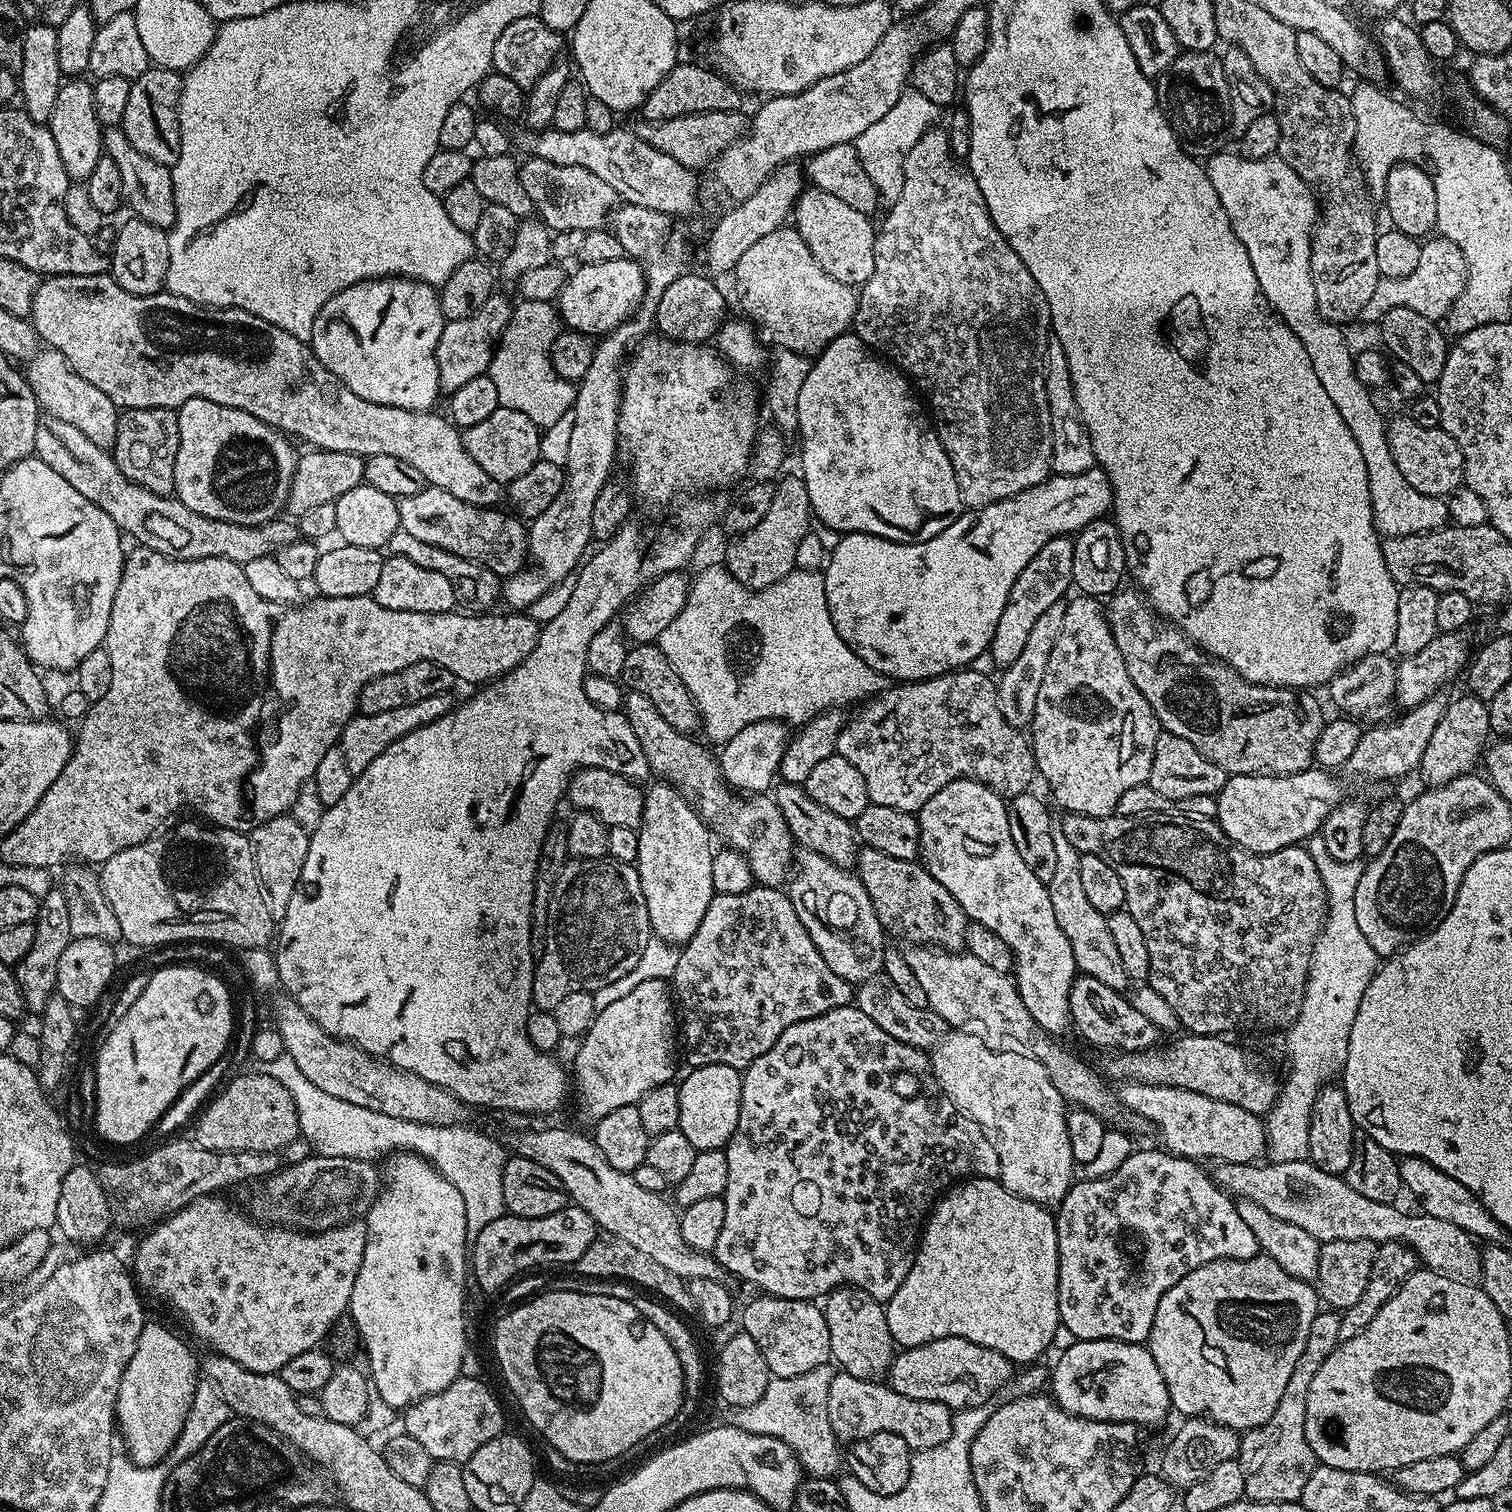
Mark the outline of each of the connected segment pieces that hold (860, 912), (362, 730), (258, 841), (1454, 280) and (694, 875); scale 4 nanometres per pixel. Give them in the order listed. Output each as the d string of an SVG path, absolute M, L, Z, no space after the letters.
M797 851L786 895L802 926L806 926L806 934L810 934L814 946L818 946L818 954L826 958L826 966L830 966L838 978L855 986L882 971L886 933L878 922L878 914L874 914L870 894L866 894L855 871L834 866L830 858L822 858L817 852Z
M447 692L434 694L430 698L421 698L419 702L414 702L411 706L398 706L394 710L382 710L382 714L359 714L353 716L352 721L342 730L338 746L342 754L346 757L346 766L350 769L352 777L358 777L386 746L398 742L406 734L442 718L447 712L452 711L454 707L453 697Z
M291 814L270 818L250 833L256 872L260 876L260 887L268 897L268 909L273 921L283 920L286 906L290 906L290 897L294 895L294 886L298 886L302 865L306 862L309 835Z
M1439 234L1425 239L1420 249L1422 254L1418 266L1413 272L1406 274L1406 278L1382 278L1378 286L1374 286L1374 295L1360 311L1361 321L1379 321L1392 308L1409 308L1437 322L1443 321L1443 316L1445 319L1451 313L1454 302L1464 293L1468 284L1468 270L1462 250L1458 250L1454 242Z
M667 782L656 783L660 784L644 792L644 817L638 829L638 858L635 865L642 882L642 894L646 898L653 937L673 946L683 946L695 934L698 926L702 926L702 918L706 918L706 910L714 895L714 878L710 878L714 836L691 802L677 788Z

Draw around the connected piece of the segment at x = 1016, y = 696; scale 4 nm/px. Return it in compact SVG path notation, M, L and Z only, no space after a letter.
M1066 603L1050 606L1050 610L1046 610L1038 622L1034 622L1026 646L1022 646L1022 654L1018 654L1018 658L1014 658L1014 662L1010 662L1010 666L999 673L1001 676L998 676L996 686L998 708L1012 728L1024 730L1032 723L1034 705L1038 702L1038 689L1042 686L1042 674L1046 674L1046 662L1050 662L1050 650L1054 650L1054 642L1058 642L1058 630L1062 630L1065 614Z

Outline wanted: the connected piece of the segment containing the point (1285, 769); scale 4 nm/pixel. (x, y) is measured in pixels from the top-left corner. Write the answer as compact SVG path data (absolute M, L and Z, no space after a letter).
M1124 586L1113 592L1107 601L1106 611L1108 613L1108 625L1114 634L1114 642L1118 642L1118 650L1122 654L1122 662L1126 662L1126 670L1130 674L1130 682L1134 682L1134 686L1138 686L1138 690L1146 698L1146 702L1150 702L1150 710L1156 715L1156 721L1159 722L1163 731L1170 734L1178 734L1178 738L1186 738L1186 742L1190 742L1190 746L1194 746L1202 755L1210 758L1210 762L1222 766L1224 772L1234 776L1285 776L1286 774L1305 772L1308 768L1313 767L1315 746L1318 742L1320 731L1325 726L1326 715L1324 716L1323 710L1320 709L1319 702L1312 697L1313 693L1311 691L1294 688L1275 688L1265 684L1252 684L1250 681L1244 680L1230 665L1223 664L1221 660L1211 656L1209 652L1204 652L1189 636L1180 631L1175 624L1161 619L1156 609L1148 603L1147 599L1135 587L1129 586L1127 588L1127 586Z

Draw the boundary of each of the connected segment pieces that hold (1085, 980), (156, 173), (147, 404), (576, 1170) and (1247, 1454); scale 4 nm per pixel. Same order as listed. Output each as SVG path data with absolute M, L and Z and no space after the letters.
M1083 974L1077 975L1070 986L1070 1014L1075 1031L1080 1031L1090 1043L1108 1048L1107 1050L1141 1052L1157 1047L1159 1040L1156 1039L1161 1039L1162 1036L1150 1018L1145 1018L1139 1010L1134 1010L1131 999L1124 992L1115 992L1106 986L1106 982Z
M123 127L104 128L104 155L114 158L118 166L118 175L122 178L122 194L124 204L131 215L138 220L150 222L150 226L168 230L176 220L174 206L174 182L172 169L162 162L154 162L154 158L146 158L135 146L130 146L130 138L126 138Z
M110 274L86 277L48 276L41 281L34 296L30 323L32 329L36 331L37 337L47 347L62 354L62 358L66 358L66 362L70 362L72 369L78 374L82 374L82 378L86 378L86 382L98 386L98 390L102 390L102 394L106 394L110 398L110 402L116 404L117 409L170 408L179 410L183 404L190 402L190 398L206 398L210 402L218 402L222 406L246 410L246 414L254 414L254 418L266 422L271 428L292 438L297 436L298 439L305 440L308 446L322 452L358 454L365 458L374 454L387 454L389 458L403 458L406 463L419 470L425 485L446 490L450 494L454 494L454 498L462 498L462 502L470 502L470 506L495 508L501 503L499 500L505 499L506 492L501 481L490 478L490 474L486 474L486 470L482 470L482 466L478 466L478 462L474 462L474 458L470 458L470 454L466 454L461 429L457 428L447 415L439 416L439 411L436 410L427 412L402 410L398 406L382 406L378 402L366 402L366 398L358 398L358 394L354 394L354 390L350 390L342 381L334 378L334 374L330 374L330 370L326 370L326 366L322 366L322 362L318 362L318 358L312 352L311 343L294 338L294 334L286 334L286 330L282 330L278 326L266 322L266 318L258 318L246 310L205 308L202 304L195 304L167 290L158 291L153 296L135 296L122 290L122 286L118 286L118 282Z
M536 1128L533 1132L518 1133L512 1140L511 1151L538 1162L538 1166L546 1166L546 1170L562 1182L569 1201L575 1207L586 1210L601 1233L630 1242L630 1246L642 1250L642 1254L654 1258L654 1262L670 1270L670 1274L678 1274L685 1282L694 1278L725 1279L725 1270L716 1261L715 1255L686 1246L677 1209L671 1203L668 1205L661 1193L642 1190L642 1186L634 1182L631 1172L614 1170L614 1166L602 1158L602 1150L598 1150L591 1135L583 1136L568 1128Z
M1336 1310L1317 1311L1314 1322L1310 1322L1310 1334L1306 1334L1302 1358L1298 1358L1294 1365L1294 1374L1290 1374L1278 1407L1274 1409L1274 1414L1270 1414L1270 1422L1250 1428L1239 1437L1238 1459L1246 1478L1244 1494L1247 1499L1258 1502L1266 1502L1269 1498L1282 1502L1299 1501L1310 1474L1318 1467L1316 1456L1310 1450L1310 1442L1306 1442L1306 1394L1310 1394L1310 1382L1314 1382L1314 1374L1318 1374L1322 1362L1330 1358L1340 1343L1340 1317L1341 1313Z

